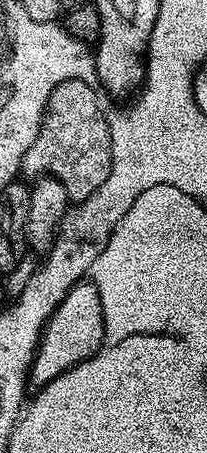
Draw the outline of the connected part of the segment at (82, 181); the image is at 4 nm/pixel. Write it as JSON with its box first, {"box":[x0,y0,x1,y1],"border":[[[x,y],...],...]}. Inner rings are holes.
{"box":[20,79,112,201],"border":[[[81,79],[59,83],[54,93],[50,93],[38,137],[34,137],[34,145],[26,149],[20,162],[20,170],[25,176],[54,176],[62,183],[72,201],[90,197],[105,181],[112,164],[108,115],[100,108],[100,99],[95,90],[97,88],[92,83],[83,83]]]}

